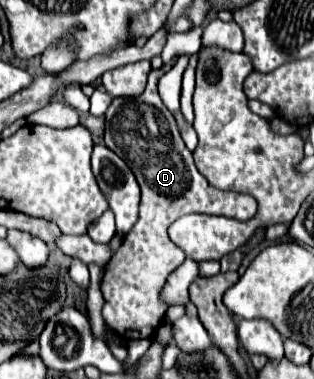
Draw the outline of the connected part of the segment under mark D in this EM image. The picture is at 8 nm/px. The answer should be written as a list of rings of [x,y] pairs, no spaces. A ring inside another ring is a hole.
[[[176,59],[162,65],[158,71],[152,71],[142,95],[134,99],[114,97],[106,111],[106,147],[118,157],[128,157],[128,165],[142,189],[140,219],[130,233],[124,235],[120,249],[104,267],[102,277],[102,317],[122,339],[150,339],[166,315],[166,305],[160,301],[160,289],[166,283],[166,277],[186,259],[182,249],[170,241],[168,225],[188,213],[224,215],[240,221],[247,221],[256,213],[256,199],[252,195],[214,189],[196,169],[172,113],[158,95],[158,79],[174,63]]]

